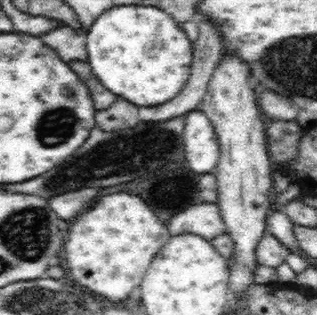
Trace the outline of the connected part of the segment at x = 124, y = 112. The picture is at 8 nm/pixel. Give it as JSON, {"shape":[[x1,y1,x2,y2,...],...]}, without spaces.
{"shape":[[116,99,107,109,96,110,95,125,105,132,114,132,139,123,139,108,133,109,133,104]]}

